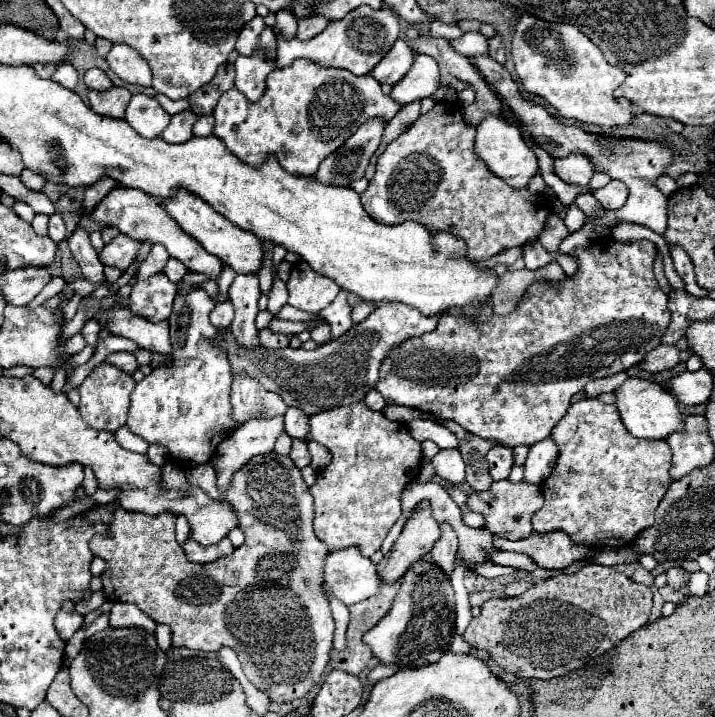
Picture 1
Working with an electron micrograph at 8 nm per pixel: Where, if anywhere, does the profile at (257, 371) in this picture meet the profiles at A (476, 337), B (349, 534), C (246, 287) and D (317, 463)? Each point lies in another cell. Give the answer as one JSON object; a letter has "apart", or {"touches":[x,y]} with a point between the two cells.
{"A":{"touches":[400,344]},"B":{"touches":[335,406]},"C":{"touches":[239,342]},"D":"apart"}

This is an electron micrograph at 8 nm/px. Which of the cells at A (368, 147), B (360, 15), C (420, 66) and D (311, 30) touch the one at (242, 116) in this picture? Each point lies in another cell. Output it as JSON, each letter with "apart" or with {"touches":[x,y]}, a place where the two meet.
{"A":{"touches":[346,140]},"B":{"touches":[323,65]},"C":{"touches":[393,101]},"D":"apart"}

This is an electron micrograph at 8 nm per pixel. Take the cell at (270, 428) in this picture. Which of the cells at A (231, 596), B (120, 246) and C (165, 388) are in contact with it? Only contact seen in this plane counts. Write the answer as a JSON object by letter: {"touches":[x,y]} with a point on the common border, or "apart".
{"A":{"touches":[244,467]},"B":"apart","C":{"touches":[220,442]}}

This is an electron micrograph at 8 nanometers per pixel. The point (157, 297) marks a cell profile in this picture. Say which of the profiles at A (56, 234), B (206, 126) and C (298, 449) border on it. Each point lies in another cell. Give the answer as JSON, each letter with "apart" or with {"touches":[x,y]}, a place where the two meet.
{"A":"apart","B":"apart","C":"apart"}

